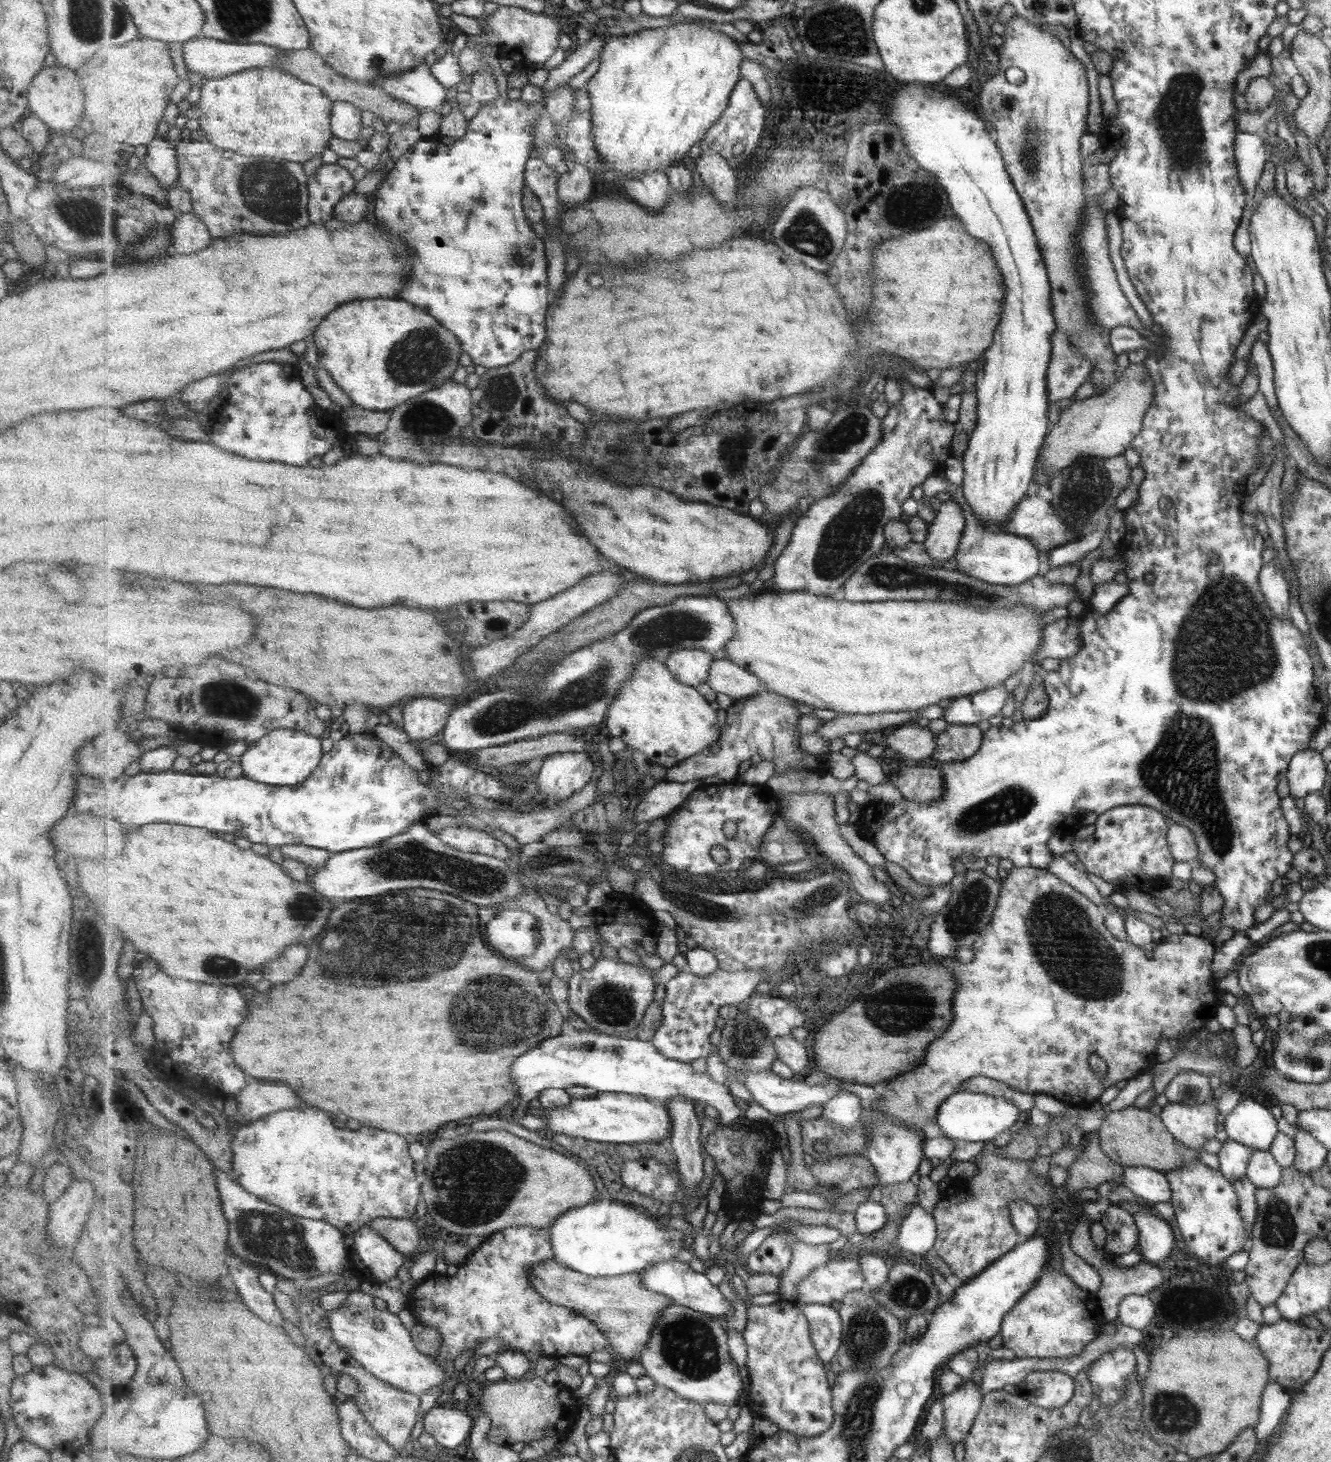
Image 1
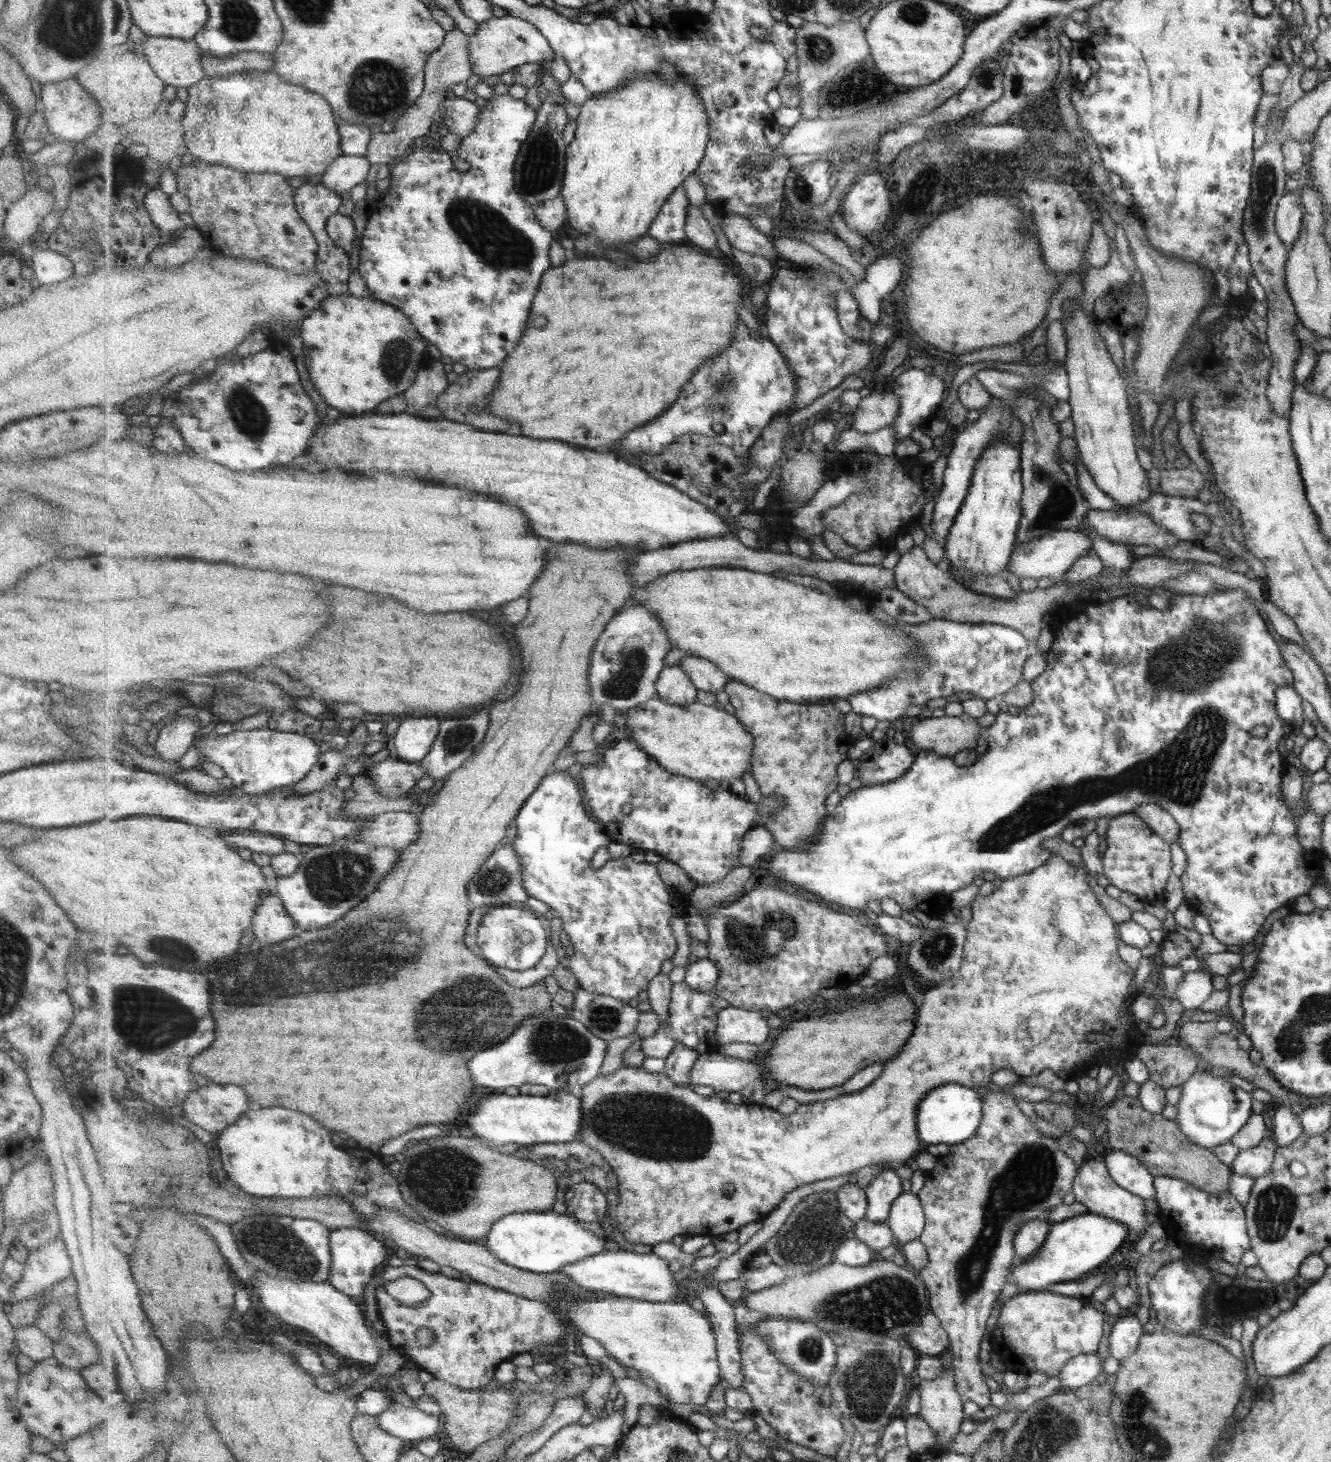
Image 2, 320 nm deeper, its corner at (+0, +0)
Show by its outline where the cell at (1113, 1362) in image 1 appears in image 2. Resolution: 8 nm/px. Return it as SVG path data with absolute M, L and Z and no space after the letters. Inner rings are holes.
M1139 1316L1117 1317L1108 1332L1109 1354L1119 1360L1129 1357L1138 1346L1137 1340L1142 1337L1142 1326Z

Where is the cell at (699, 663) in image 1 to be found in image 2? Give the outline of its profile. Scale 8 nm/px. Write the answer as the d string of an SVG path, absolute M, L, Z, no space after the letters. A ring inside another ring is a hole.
M666 666L656 684L656 698L678 706L691 706L698 703L699 689L682 666Z

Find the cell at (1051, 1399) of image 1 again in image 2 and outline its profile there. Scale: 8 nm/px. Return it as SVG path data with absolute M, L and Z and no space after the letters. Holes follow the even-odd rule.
M1076 1354L1058 1374L1060 1387L1077 1388L1089 1384L1101 1372L1101 1365L1097 1354Z

